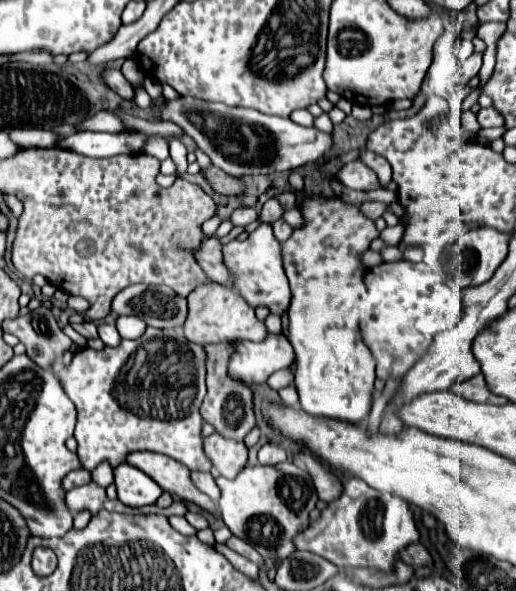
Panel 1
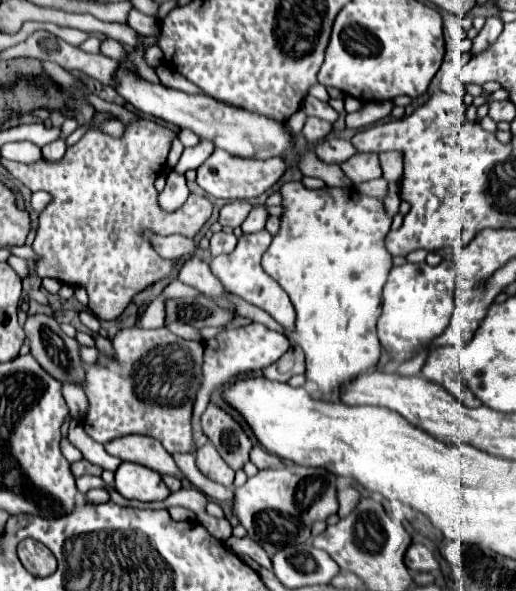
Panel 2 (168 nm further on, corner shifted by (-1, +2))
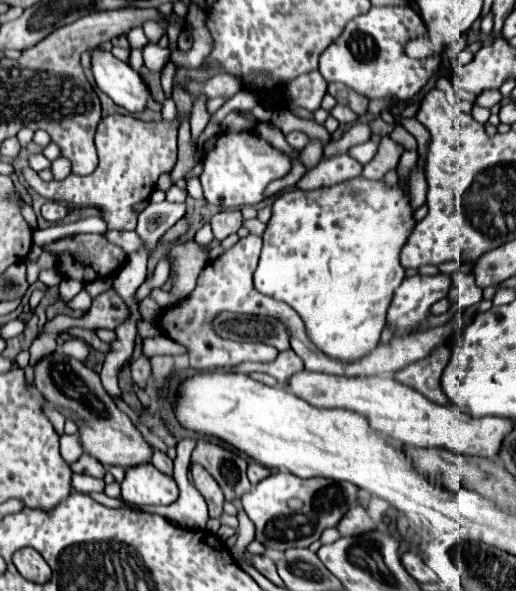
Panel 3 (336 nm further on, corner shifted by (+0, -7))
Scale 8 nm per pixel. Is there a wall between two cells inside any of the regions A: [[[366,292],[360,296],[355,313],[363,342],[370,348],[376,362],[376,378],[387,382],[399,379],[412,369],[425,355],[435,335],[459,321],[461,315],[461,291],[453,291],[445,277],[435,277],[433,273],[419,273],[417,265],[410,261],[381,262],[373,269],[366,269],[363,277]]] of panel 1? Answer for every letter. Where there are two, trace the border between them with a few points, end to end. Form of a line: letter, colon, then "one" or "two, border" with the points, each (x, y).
A: one

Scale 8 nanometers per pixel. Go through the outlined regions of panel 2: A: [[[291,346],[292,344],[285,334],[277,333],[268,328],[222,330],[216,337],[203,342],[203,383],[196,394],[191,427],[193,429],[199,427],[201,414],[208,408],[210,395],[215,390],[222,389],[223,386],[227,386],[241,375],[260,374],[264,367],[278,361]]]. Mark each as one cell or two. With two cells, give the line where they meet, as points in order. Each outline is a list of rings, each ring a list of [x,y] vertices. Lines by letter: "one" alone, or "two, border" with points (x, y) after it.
A: one

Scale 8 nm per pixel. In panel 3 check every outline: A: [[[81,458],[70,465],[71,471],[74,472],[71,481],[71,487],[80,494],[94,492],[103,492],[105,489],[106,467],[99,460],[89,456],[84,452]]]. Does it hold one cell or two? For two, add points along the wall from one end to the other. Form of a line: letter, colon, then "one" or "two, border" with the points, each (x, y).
A: two, border (74, 473), (86, 473), (102, 479)

